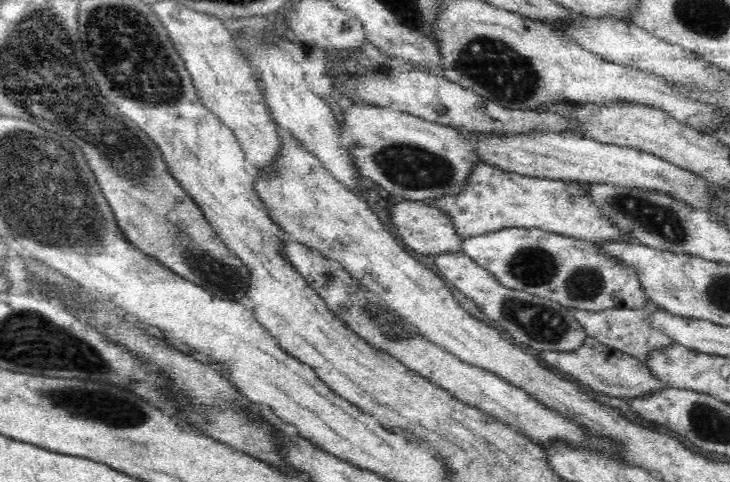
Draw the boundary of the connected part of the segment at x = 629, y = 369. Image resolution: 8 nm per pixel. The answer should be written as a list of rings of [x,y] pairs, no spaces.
[[[586,337],[576,352],[541,352],[541,357],[547,365],[569,374],[573,380],[580,384],[616,398],[634,400],[635,398],[649,397],[651,394],[665,391],[670,387],[655,374],[652,374],[646,362],[610,346],[605,346],[592,337]]]

